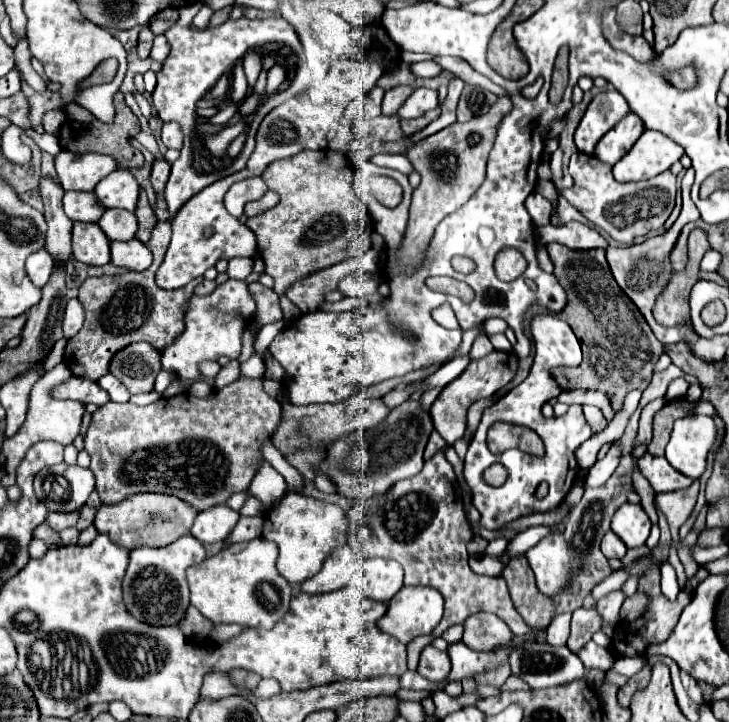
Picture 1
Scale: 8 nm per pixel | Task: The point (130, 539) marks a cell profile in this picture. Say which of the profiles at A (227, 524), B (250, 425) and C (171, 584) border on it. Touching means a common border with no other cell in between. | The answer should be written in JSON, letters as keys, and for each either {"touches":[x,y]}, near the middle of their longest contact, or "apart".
{"A":{"touches":[193,521]},"B":{"touches":[155,492]},"C":{"touches":[161,546]}}

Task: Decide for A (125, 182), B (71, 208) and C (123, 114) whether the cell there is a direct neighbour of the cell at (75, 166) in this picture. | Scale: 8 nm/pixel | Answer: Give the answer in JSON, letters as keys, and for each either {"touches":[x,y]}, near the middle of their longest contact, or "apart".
{"A":{"touches":[104,177]},"B":{"touches":[79,190]},"C":{"touches":[93,151]}}

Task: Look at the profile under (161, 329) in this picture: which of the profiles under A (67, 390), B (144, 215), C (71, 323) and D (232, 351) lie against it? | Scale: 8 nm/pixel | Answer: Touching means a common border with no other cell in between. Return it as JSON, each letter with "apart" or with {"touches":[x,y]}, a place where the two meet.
{"A":{"touches":[84,377]},"B":{"touches":[151,232]},"C":{"touches":[84,317]},"D":{"touches":[183,324]}}

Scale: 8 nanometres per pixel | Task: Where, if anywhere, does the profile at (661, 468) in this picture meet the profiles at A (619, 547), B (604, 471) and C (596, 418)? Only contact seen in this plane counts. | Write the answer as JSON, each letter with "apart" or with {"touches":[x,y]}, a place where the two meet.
{"A":"apart","B":"apart","C":"apart"}

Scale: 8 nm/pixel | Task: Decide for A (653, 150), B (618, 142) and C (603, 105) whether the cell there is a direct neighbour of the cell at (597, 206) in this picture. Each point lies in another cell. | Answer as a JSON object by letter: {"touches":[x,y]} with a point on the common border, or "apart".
{"A":{"touches":[635,181]},"B":{"touches":[602,161]},"C":{"touches":[585,153]}}

